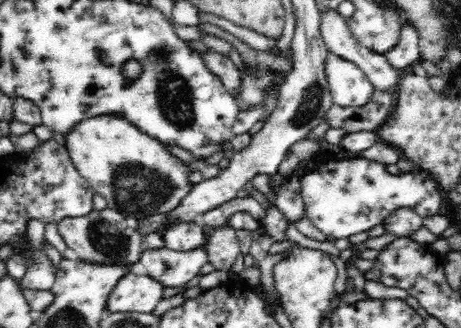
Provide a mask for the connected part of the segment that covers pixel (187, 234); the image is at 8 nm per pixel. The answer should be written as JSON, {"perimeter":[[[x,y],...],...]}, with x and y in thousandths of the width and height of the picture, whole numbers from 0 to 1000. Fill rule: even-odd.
{"perimeter":[[[382,677],[356,701],[351,726],[358,753],[369,762],[412,768],[449,741],[447,716],[443,716],[447,707],[445,695],[421,677]]]}

